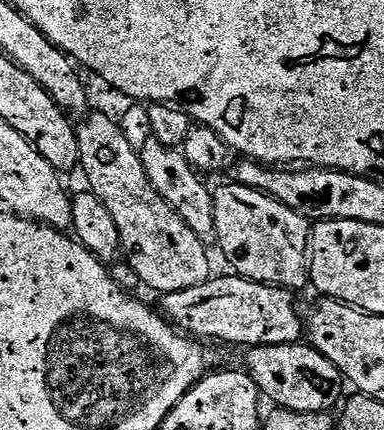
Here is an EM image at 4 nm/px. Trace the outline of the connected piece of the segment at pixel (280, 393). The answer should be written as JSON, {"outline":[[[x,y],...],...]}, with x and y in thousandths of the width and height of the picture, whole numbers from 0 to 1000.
{"outline":[[[799,795],[659,807],[643,826],[641,870],[667,888],[669,912],[721,949],[776,960],[852,958],[865,928],[885,919],[885,863]]]}

